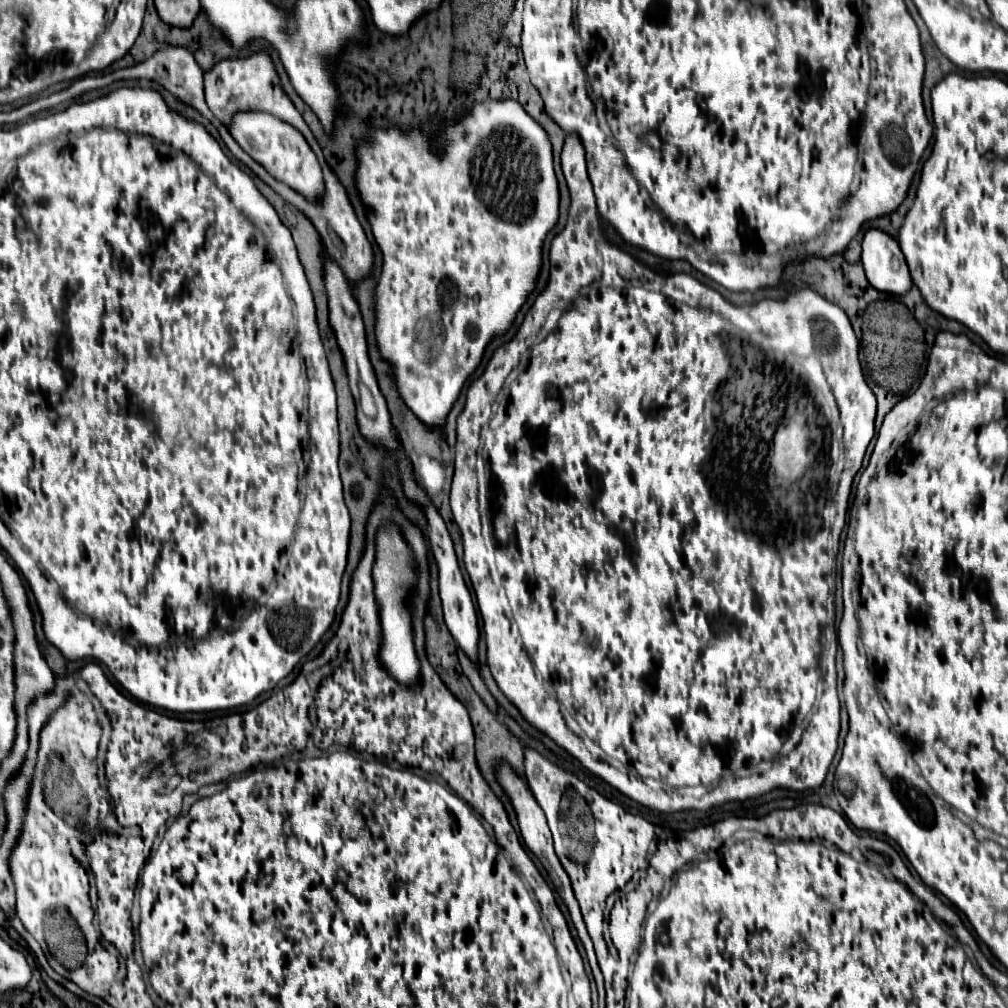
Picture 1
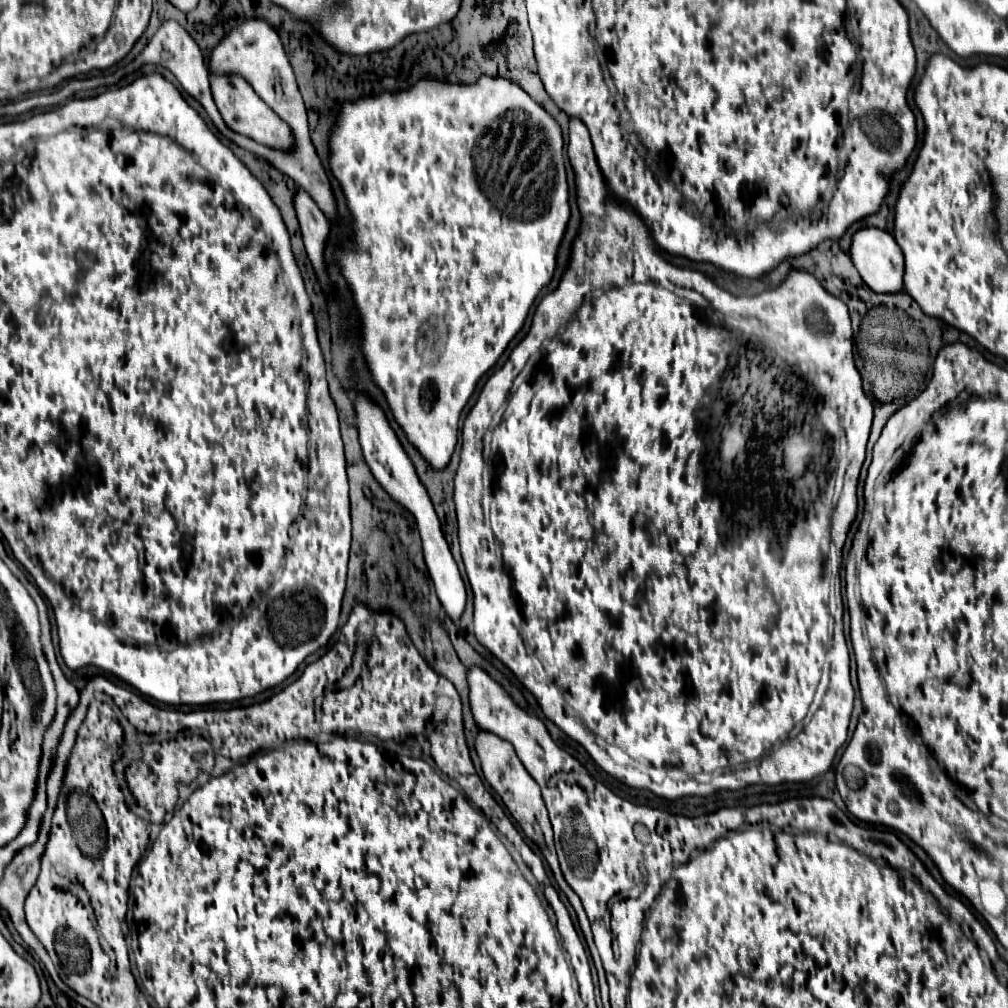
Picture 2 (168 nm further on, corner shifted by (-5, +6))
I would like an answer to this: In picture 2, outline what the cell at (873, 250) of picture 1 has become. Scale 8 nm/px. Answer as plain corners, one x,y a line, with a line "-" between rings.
863,228
853,236
851,244
851,258
855,268
859,270
861,278
867,282
867,286
873,292
883,292
883,294
893,294
903,290
903,274
905,274
905,264
903,264
903,252
895,238
881,230
881,228

